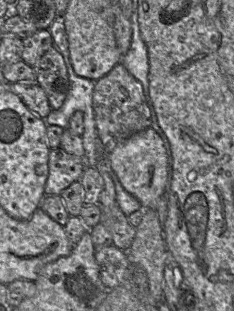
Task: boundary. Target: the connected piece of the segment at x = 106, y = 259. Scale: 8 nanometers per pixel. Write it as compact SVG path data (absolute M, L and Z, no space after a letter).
M116 246L95 250L95 259L100 267L100 277L104 286L113 289L133 276L133 266L126 252Z

